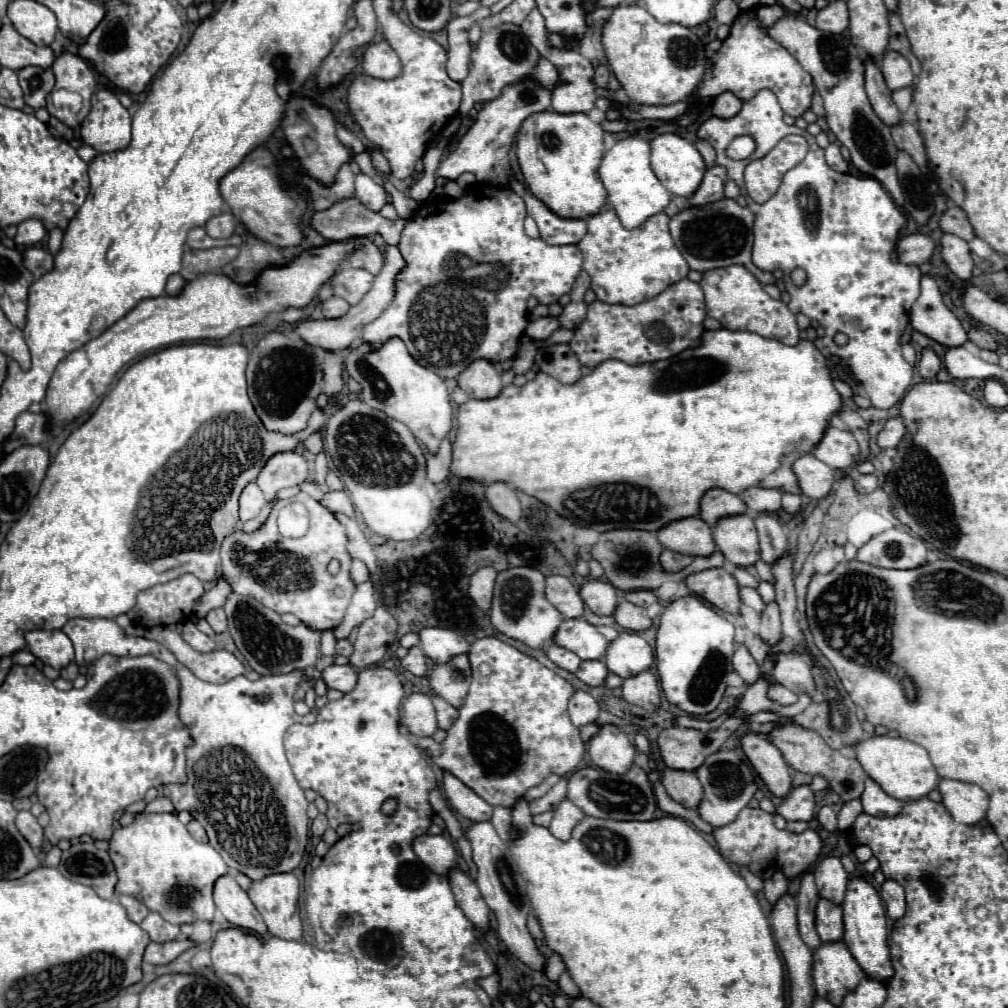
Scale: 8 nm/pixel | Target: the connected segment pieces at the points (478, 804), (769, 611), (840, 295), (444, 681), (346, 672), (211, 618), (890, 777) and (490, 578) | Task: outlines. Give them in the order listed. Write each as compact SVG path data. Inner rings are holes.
M445 774L443 790L445 790L445 796L447 796L451 808L457 810L467 820L471 820L471 822L487 822L487 820L491 820L493 806L489 806L483 798L479 798L471 788L467 788L455 776Z
M775 602L767 604L761 614L761 630L759 636L771 644L781 638L781 620L779 620L779 606Z
M761 90L757 92L755 98L743 102L741 112L731 120L721 120L715 116L705 120L699 126L697 134L701 140L707 140L715 148L717 164L727 168L729 178L733 178L739 184L739 188L743 186L743 170L749 158L737 162L725 156L725 148L733 138L743 136L743 134L749 134L755 138L757 150L753 152L751 160L763 158L779 142L779 136L801 134L807 138L809 156L805 156L803 164L797 164L783 176L779 190L763 204L751 202L751 198L747 198L751 212L757 216L753 226L752 261L761 270L783 272L785 286L791 296L789 310L793 314L805 314L817 320L825 328L825 336L815 340L817 350L823 352L825 356L837 354L847 362L855 378L865 386L867 396L873 400L873 408L893 408L909 390L911 378L913 378L913 366L909 366L905 358L901 356L901 336L903 336L903 330L907 328L911 306L915 304L919 296L919 282L923 274L917 266L905 266L905 264L893 262L895 242L897 242L897 236L905 218L897 210L889 192L873 178L841 174L841 172L835 172L831 166L827 166L823 158L823 150L815 144L815 138L807 130L801 130L797 126L787 126L783 122L783 110L771 90ZM793 268L803 268L807 272L807 282L803 286L793 286L789 282L789 274ZM839 332L849 336L849 342L845 346L837 346L833 342L833 336Z
M467 654L451 658L447 664L437 664L429 674L429 686L433 694L447 700L451 706L459 708L469 692L471 684L471 664Z
M351 664L327 666L321 676L329 688L339 690L339 692L351 692L357 686L357 678L359 678L357 670Z
M219 608L219 610L211 610L211 612L205 616L205 620L209 622L209 626L211 626L217 634L221 634L221 632L227 630L227 616L225 616L223 608Z
M871 736L867 740L857 742L853 750L867 776L875 778L875 782L879 782L879 786L883 786L883 790L887 790L887 794L891 794L893 798L917 800L927 796L933 788L937 788L937 770L929 760L927 750L915 742L891 736Z
M489 566L479 568L469 582L469 596L471 600L481 608L481 610L489 610L491 606L491 596L493 596L493 584L495 584L495 576L497 572Z

